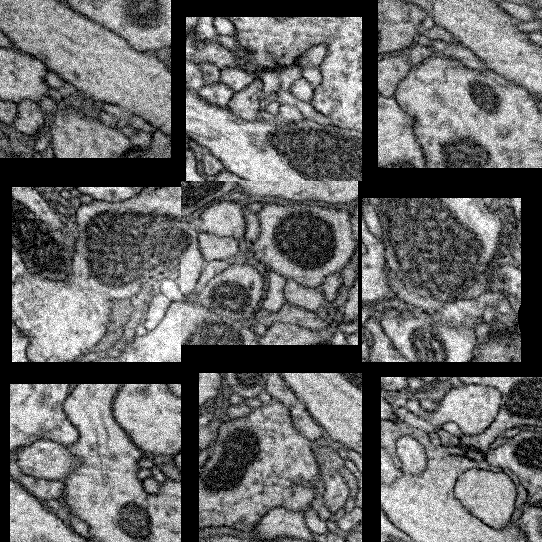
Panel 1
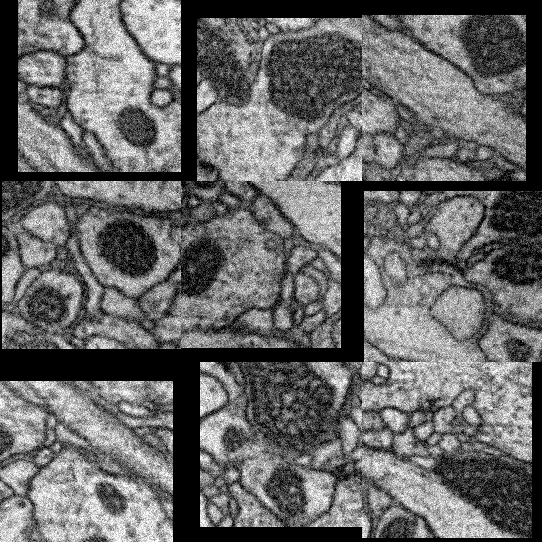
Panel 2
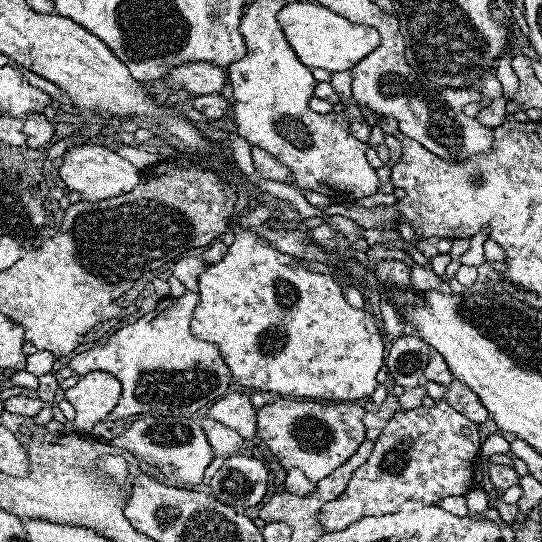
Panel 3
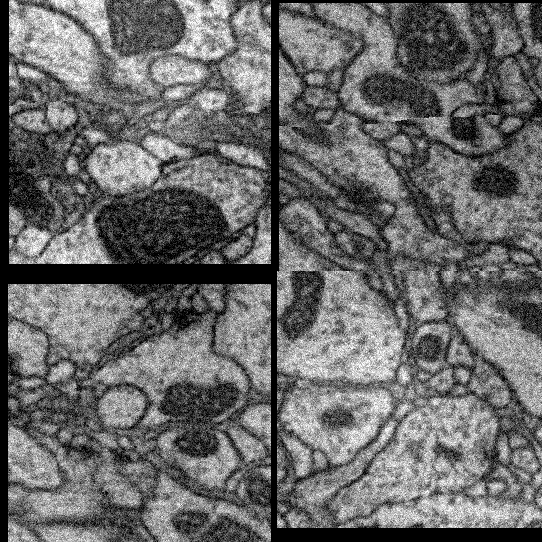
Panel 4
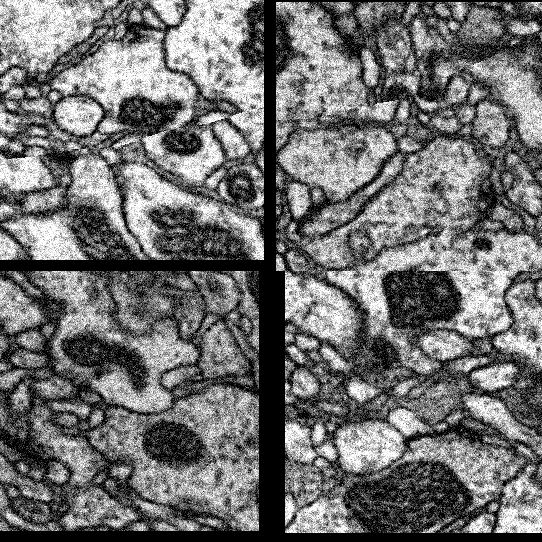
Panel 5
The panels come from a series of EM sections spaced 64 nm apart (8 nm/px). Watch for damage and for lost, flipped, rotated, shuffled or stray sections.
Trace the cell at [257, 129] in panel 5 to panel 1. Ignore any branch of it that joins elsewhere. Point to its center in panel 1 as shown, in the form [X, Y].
[228, 219]

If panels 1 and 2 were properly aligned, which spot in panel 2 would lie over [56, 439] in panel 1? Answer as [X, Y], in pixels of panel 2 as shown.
[62, 48]

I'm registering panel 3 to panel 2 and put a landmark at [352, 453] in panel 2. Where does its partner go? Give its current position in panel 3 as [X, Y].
[516, 106]

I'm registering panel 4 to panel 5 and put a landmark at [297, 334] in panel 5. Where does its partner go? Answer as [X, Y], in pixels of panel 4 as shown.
[19, 61]

